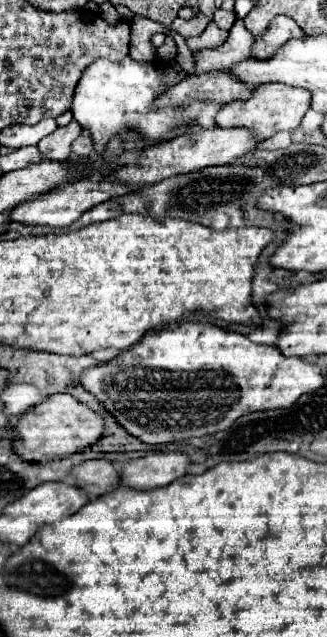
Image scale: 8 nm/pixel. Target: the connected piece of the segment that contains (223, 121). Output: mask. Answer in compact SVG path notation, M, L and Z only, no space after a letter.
M263 84L255 86L255 92L251 94L249 100L245 102L237 100L225 104L221 112L215 116L215 122L219 128L251 128L255 136L265 140L275 132L295 130L301 124L305 112L309 110L309 104L311 104L311 94L305 92L303 88L293 88L287 84Z

